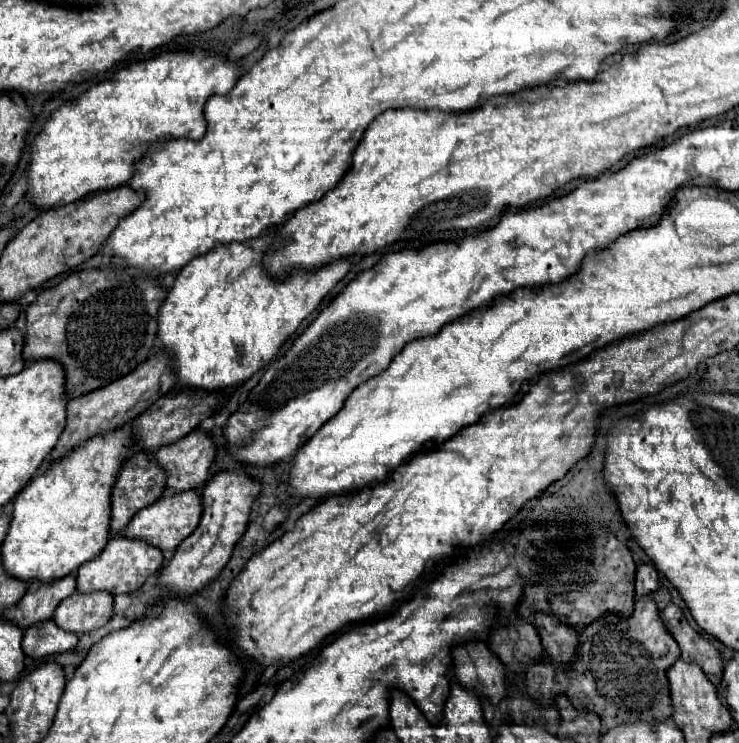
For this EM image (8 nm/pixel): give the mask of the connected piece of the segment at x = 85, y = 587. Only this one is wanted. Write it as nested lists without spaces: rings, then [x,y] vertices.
[[[123,534],[113,536],[103,552],[95,556],[91,562],[85,562],[77,572],[77,590],[79,592],[95,592],[95,590],[107,590],[117,594],[133,592],[143,586],[143,582],[155,574],[163,566],[163,552],[157,546],[151,546],[143,540],[131,540]]]

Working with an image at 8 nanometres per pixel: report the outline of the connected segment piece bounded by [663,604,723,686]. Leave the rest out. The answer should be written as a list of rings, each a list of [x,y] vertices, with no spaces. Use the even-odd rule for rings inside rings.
[[[669,604],[663,610],[663,624],[677,640],[681,648],[681,658],[685,662],[695,662],[707,674],[707,678],[713,678],[711,682],[717,686],[721,682],[719,678],[723,676],[723,658],[715,650],[711,640],[695,632],[675,604]]]

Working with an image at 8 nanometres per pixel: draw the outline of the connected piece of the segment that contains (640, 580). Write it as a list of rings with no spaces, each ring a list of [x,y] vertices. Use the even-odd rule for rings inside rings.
[[[641,564],[637,568],[635,590],[637,590],[637,596],[647,596],[647,594],[653,594],[653,592],[659,590],[659,576],[657,576],[655,566]]]

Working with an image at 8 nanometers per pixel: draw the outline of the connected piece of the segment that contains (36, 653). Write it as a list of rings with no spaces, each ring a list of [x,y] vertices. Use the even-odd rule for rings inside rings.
[[[43,620],[25,630],[23,650],[31,658],[47,658],[75,648],[77,640],[79,638],[73,632],[59,630],[53,620]]]

